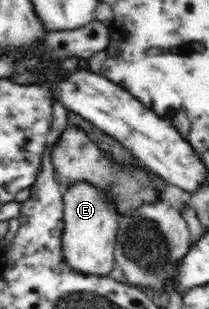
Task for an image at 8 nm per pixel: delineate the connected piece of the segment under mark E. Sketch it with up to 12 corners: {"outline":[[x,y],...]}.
{"outline":[[85,181],[63,190],[62,255],[109,276],[121,216]]}

